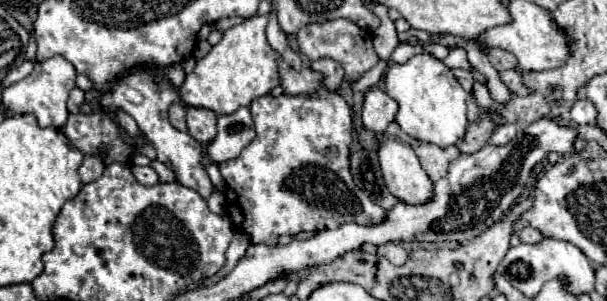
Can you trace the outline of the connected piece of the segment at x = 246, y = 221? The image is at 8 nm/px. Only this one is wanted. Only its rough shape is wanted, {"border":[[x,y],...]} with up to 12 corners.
{"border":[[337,94],[261,96],[219,166],[253,244],[385,210],[349,172]]}

